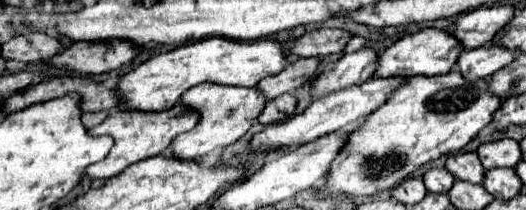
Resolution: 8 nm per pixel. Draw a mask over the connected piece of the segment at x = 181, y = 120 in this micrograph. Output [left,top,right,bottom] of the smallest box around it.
[86,104,198,180]

